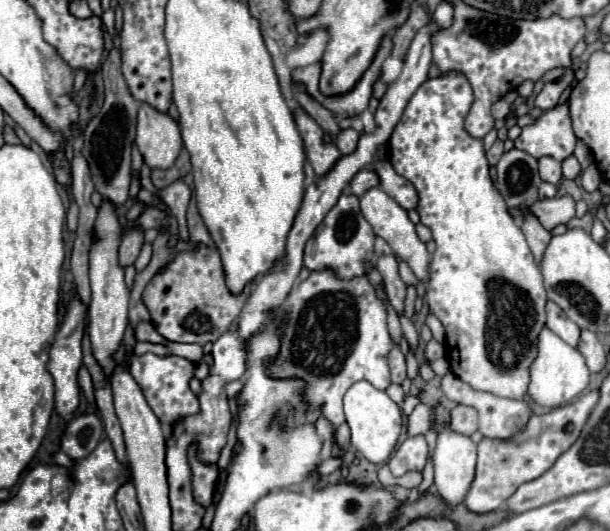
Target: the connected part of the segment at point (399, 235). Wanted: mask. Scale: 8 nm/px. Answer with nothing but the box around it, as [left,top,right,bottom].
[360,188,430,282]

